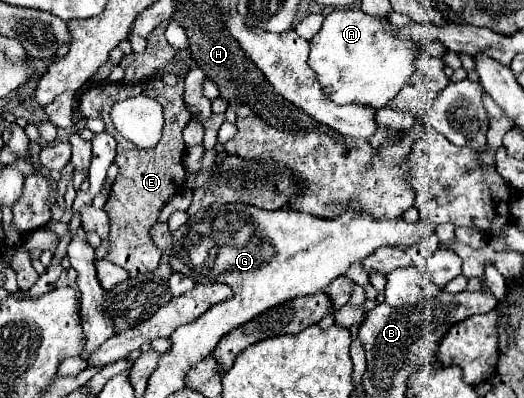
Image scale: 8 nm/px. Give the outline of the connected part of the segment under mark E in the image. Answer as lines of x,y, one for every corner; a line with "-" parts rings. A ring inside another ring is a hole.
181,77
181,81
177,81
175,89
177,89
177,91
175,91
177,97
175,97
173,105
163,105
163,111
165,111
165,125
163,125
161,141
155,145
155,149
139,149
137,145
133,145
131,141
127,141
127,139
121,137
121,133
113,127
113,121
111,121
111,117
109,117
109,105
101,99
101,91
103,91
101,85
91,87
89,91
85,91
85,93
81,95
81,105
79,105
81,113
83,113
85,117
99,117
99,119
103,119
105,125
107,125
107,133
111,133
111,135
117,139
117,157
115,157
115,163
119,165
119,175
117,175
117,179
115,179
115,183
113,183
111,197
109,197
107,203
105,203
105,211
107,211
109,221
111,221
111,235
109,235
109,243
111,243
111,245
109,245
109,249
107,249
105,259
111,261
111,263
115,263
115,265
119,265
119,267
123,267
123,269
127,269
131,277
143,275
143,273
153,271
153,269
157,269
159,266
162,253
158,247
155,247
155,243
153,243
151,239
151,227
157,223
157,217
159,217
163,205
167,203
167,199
185,189
185,167
181,165
181,163
183,163
183,155
185,155
185,143
183,143
183,135
181,135
181,133
183,133
185,125
191,121
191,113
189,113
189,109
185,107
185,101
183,101
183,77

